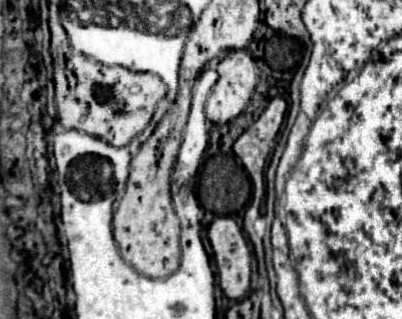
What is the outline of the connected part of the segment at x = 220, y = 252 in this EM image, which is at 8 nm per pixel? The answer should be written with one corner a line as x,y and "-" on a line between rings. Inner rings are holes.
214,217
208,239
218,267
218,281
226,297
242,299
250,287
250,249
232,217

